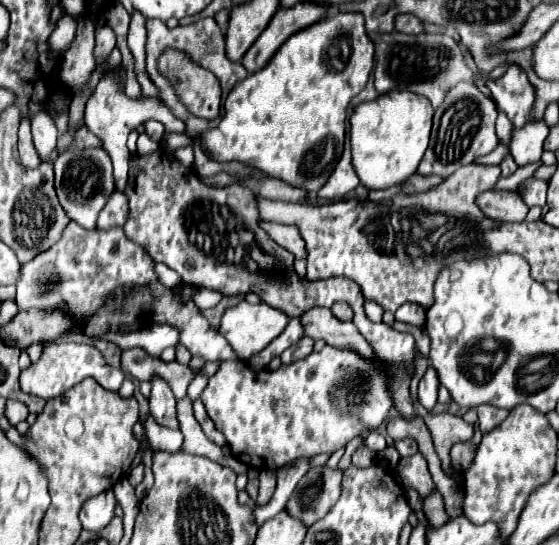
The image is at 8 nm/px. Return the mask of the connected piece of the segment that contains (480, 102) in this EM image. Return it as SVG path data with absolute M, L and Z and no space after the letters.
M460 82L446 94L442 106L436 108L430 146L428 152L424 154L424 160L420 162L418 174L420 176L436 174L440 178L448 178L452 172L456 172L456 168L462 168L474 162L476 158L490 154L500 144L496 136L496 118L498 110L494 102L486 98L476 86Z

